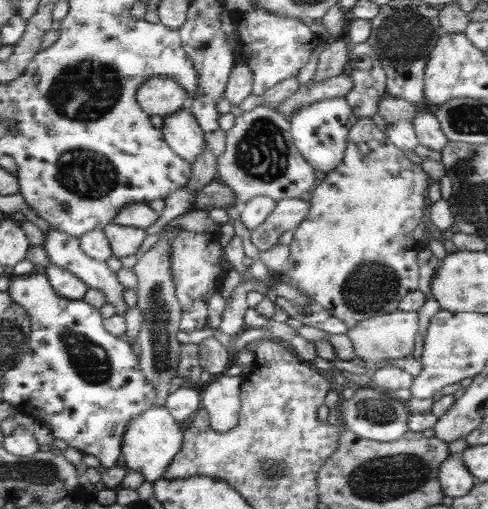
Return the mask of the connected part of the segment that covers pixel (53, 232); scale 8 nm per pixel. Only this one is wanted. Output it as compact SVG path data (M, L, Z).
M50 226L46 231L46 237L47 243L45 243L44 249L47 251L47 254L49 254L49 258L51 258L53 264L78 275L85 283L90 284L91 288L104 291L108 297L108 302L115 305L117 313L124 314L130 308L126 299L124 299L124 287L121 281L119 281L117 272L111 271L105 261L98 261L97 259L91 258L82 249L78 237L69 235L55 226Z

